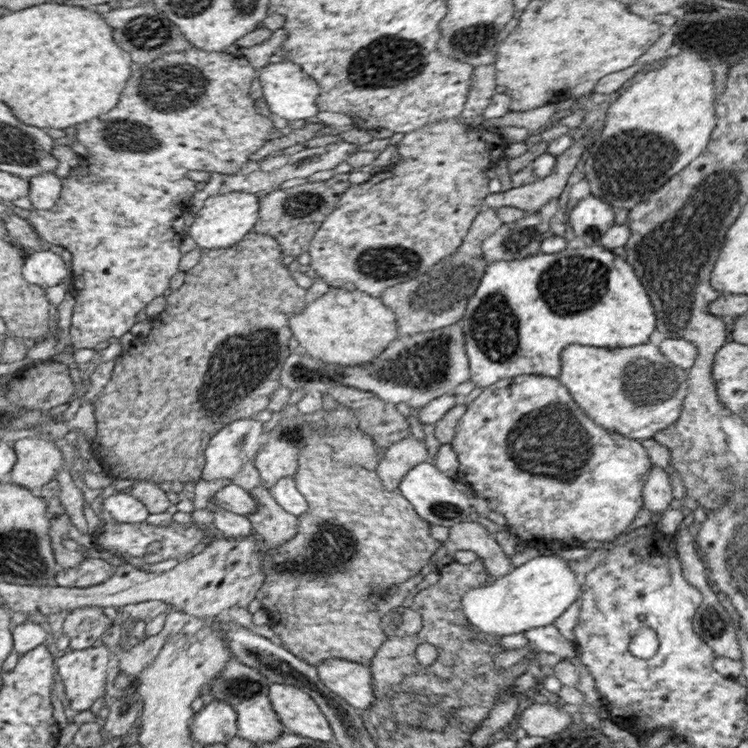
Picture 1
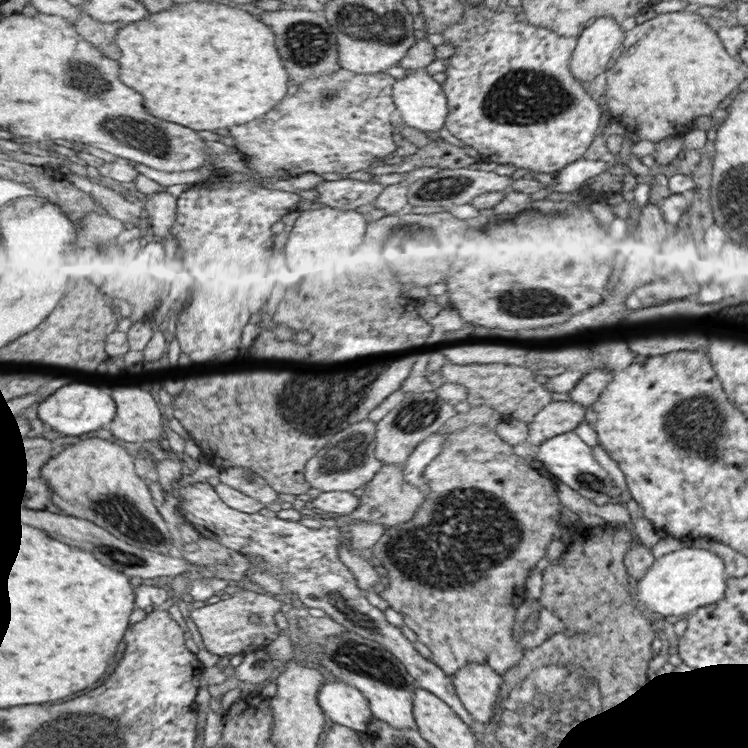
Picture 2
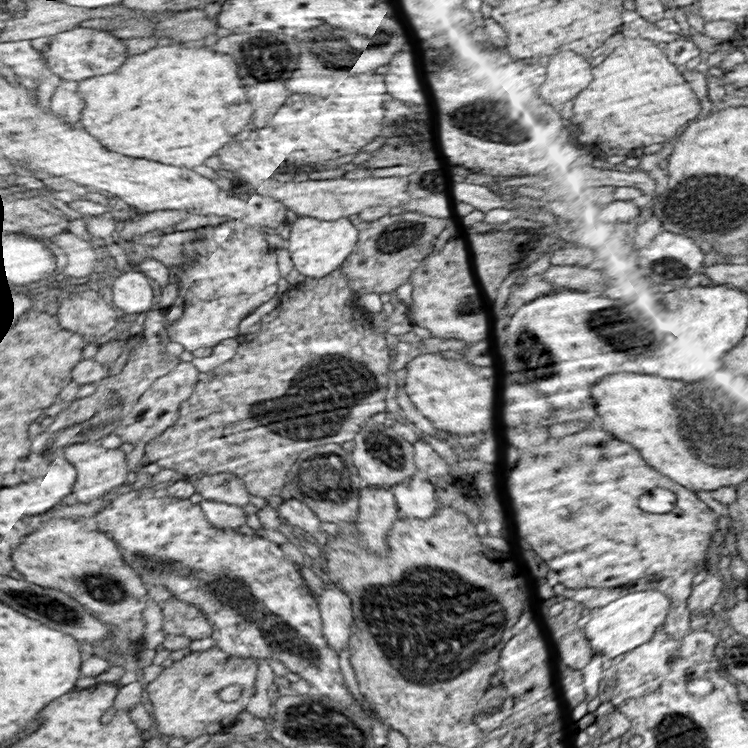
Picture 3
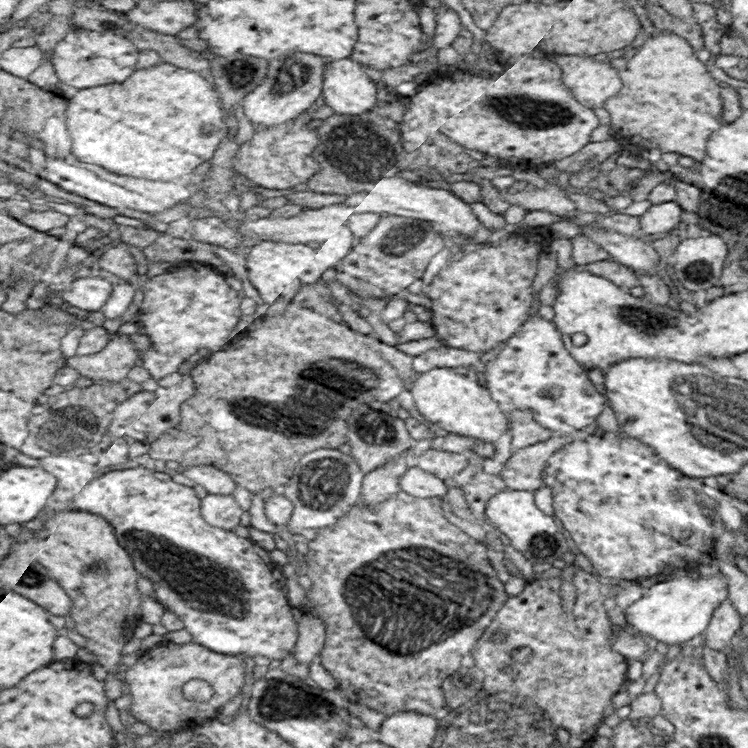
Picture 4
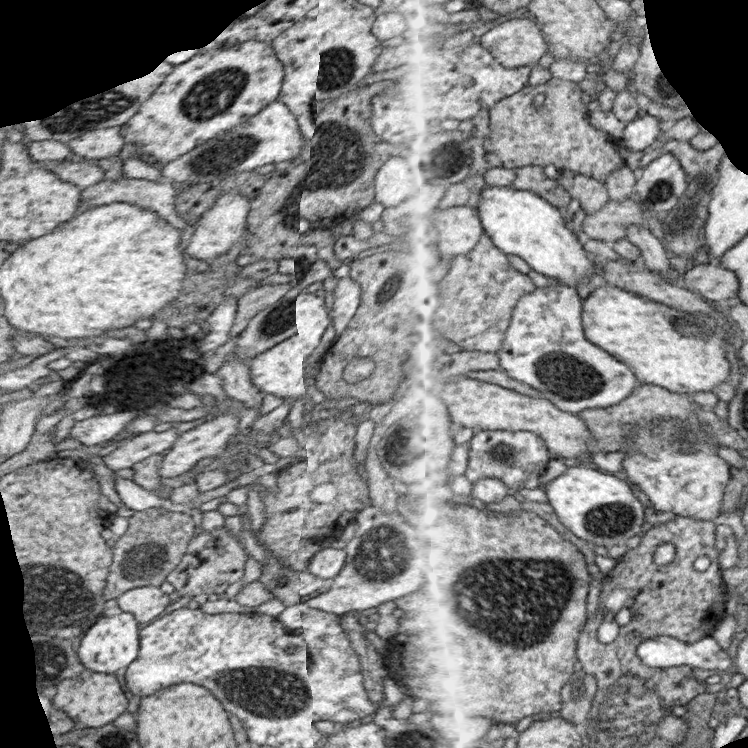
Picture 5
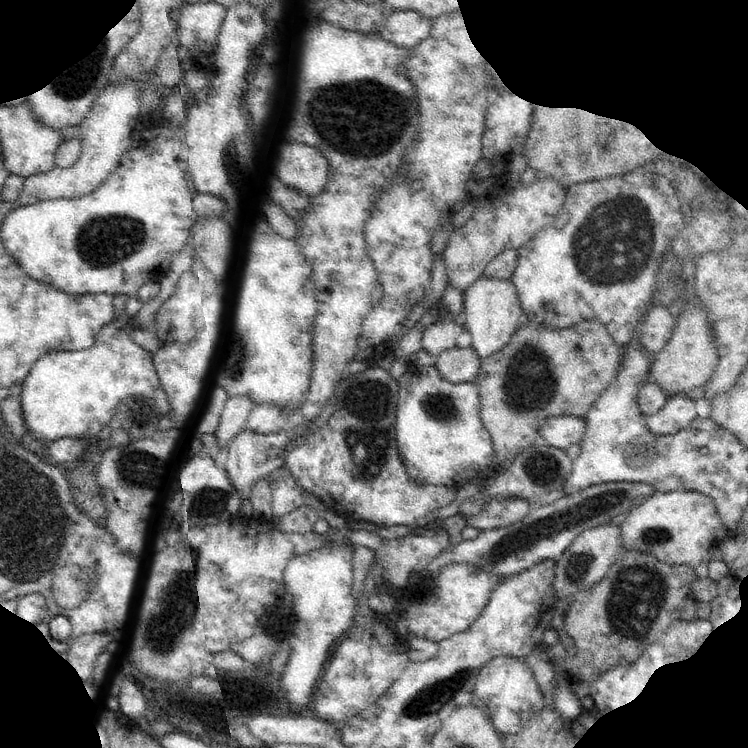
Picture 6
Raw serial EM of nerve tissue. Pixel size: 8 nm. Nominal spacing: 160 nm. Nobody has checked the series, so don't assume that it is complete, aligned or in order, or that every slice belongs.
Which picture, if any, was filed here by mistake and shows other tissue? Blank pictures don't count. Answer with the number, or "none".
6

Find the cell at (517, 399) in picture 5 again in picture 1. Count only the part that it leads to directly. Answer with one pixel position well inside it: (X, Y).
(342, 327)

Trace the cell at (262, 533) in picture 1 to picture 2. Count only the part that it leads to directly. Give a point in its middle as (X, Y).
(387, 502)

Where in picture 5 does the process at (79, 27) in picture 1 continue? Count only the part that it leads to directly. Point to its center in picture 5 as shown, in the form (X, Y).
(95, 273)

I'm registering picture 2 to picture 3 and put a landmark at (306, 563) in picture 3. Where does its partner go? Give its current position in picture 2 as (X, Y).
(333, 531)

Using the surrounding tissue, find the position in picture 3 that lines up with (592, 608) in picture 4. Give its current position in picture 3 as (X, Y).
(570, 626)

